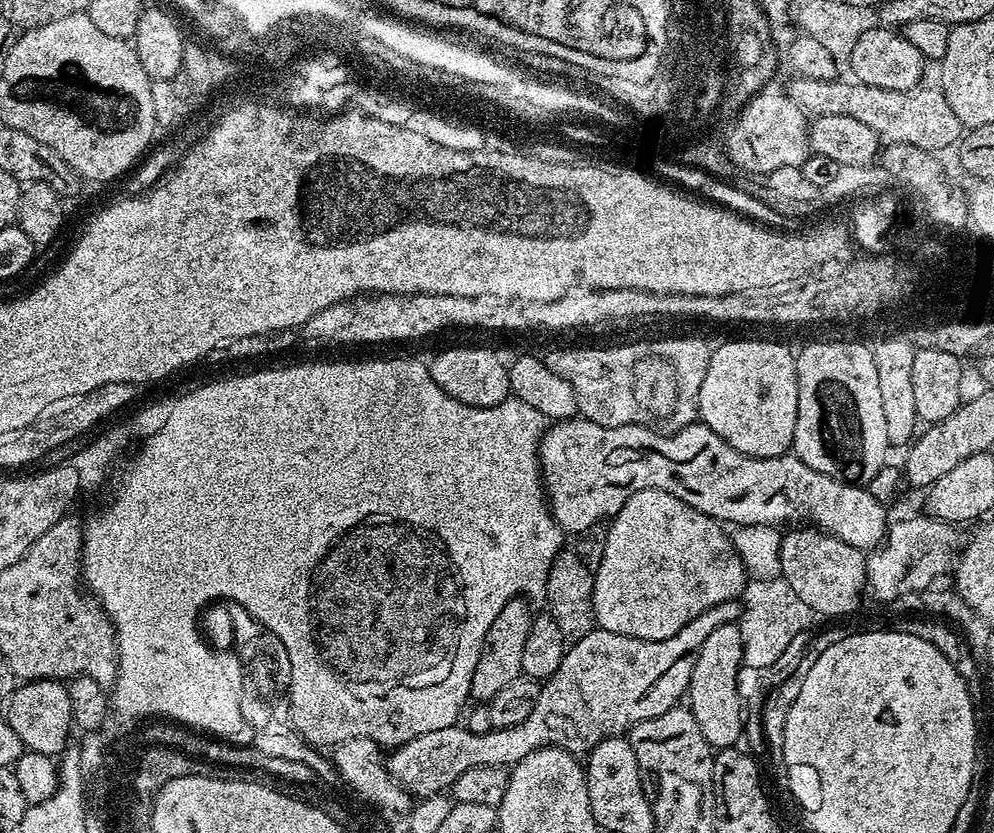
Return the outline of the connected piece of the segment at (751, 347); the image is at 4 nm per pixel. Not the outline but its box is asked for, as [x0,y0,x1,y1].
[698,340,798,458]

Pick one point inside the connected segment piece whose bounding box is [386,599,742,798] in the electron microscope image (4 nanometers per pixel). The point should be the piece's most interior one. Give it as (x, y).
(607, 683)

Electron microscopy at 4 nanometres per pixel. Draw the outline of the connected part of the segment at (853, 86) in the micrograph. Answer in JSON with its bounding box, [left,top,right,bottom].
[786,76,962,151]

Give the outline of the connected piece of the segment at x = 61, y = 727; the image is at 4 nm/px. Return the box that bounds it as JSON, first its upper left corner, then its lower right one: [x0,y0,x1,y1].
[6,680,74,757]

